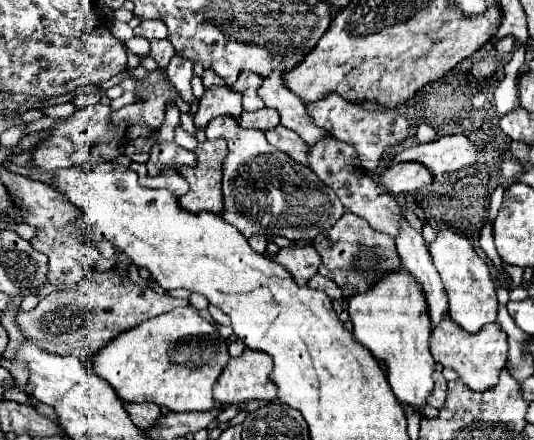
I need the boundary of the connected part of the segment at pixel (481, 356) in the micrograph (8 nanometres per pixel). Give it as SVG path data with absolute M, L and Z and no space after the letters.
M445 317L433 329L433 335L431 335L431 353L433 353L435 361L441 363L443 367L457 371L459 379L473 391L485 391L487 387L497 385L499 373L507 361L507 347L509 347L507 335L499 323L485 325L479 333L467 333L467 331L459 329L457 323L453 323L453 319Z

